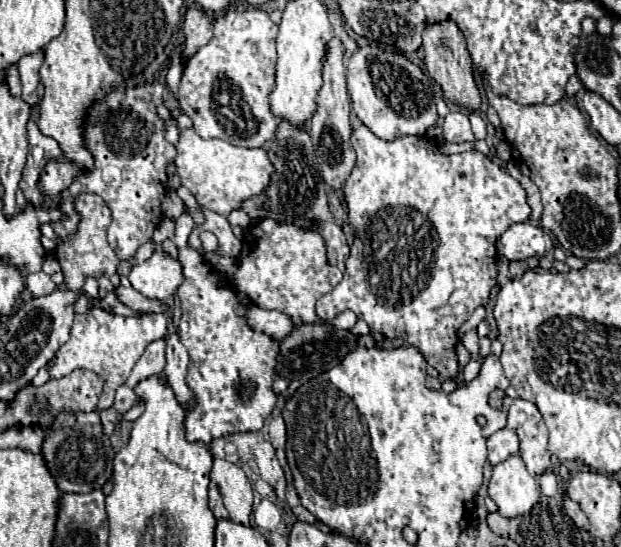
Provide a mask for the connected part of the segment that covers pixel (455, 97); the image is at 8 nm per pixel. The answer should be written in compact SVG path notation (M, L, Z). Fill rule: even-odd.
M442 20L434 24L426 24L422 32L422 50L424 50L424 64L428 74L442 86L444 98L460 104L468 110L476 110L480 106L480 92L474 80L474 64L470 52L466 50L466 40L462 30L452 20Z

